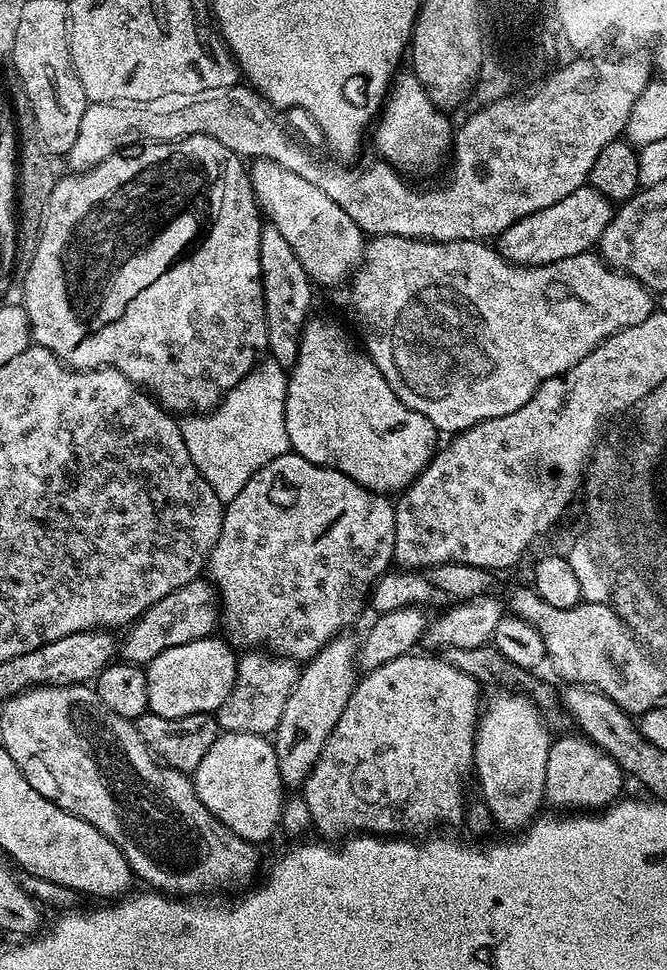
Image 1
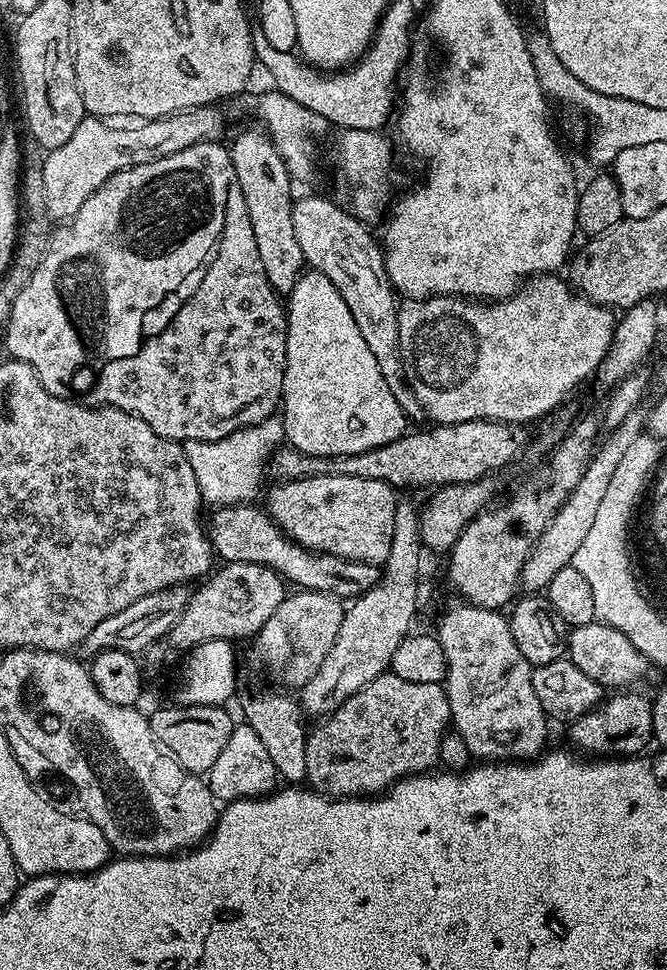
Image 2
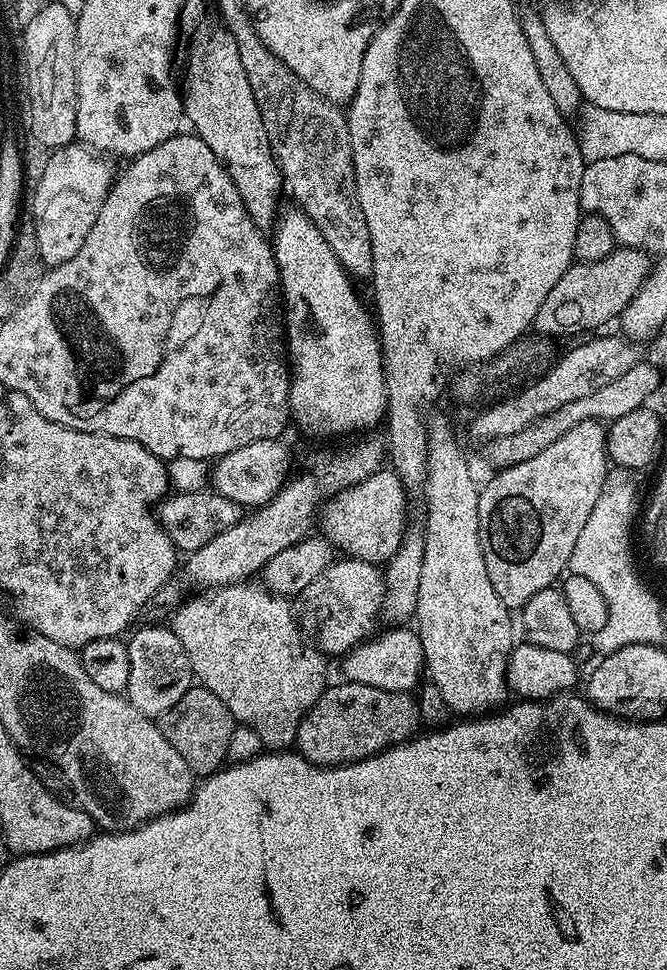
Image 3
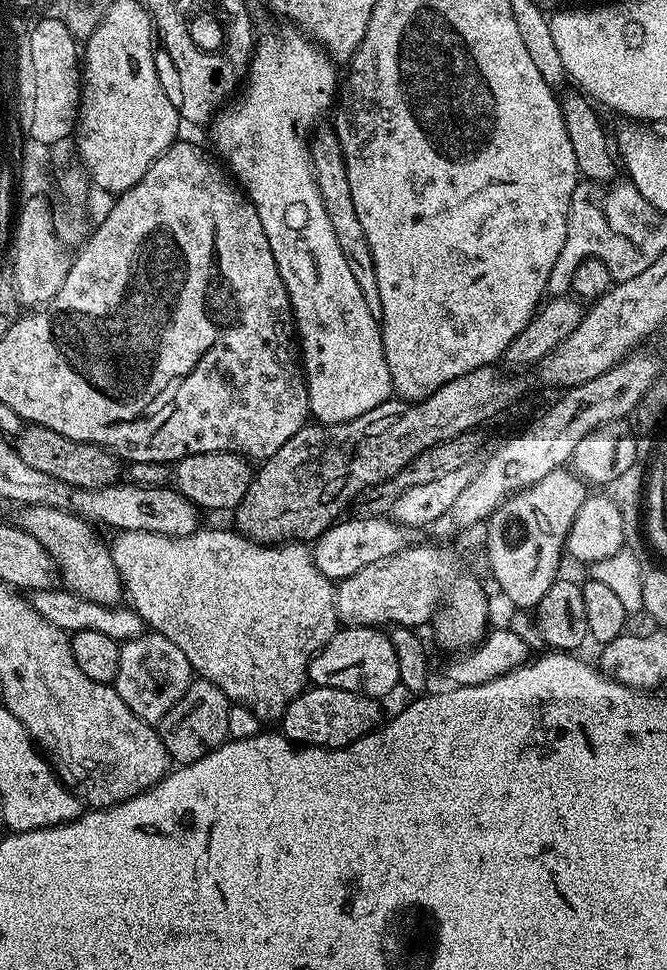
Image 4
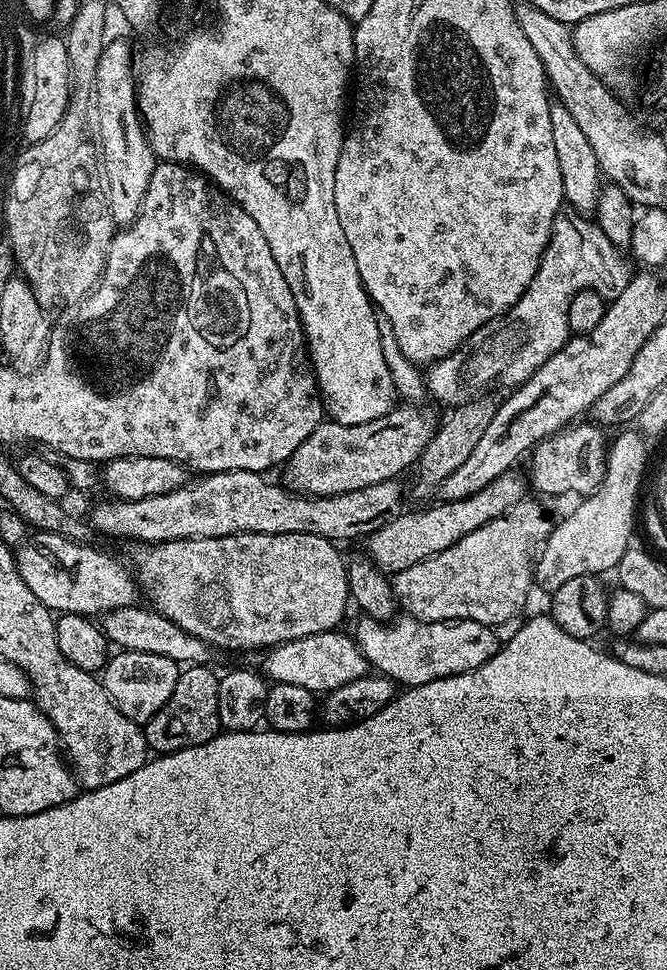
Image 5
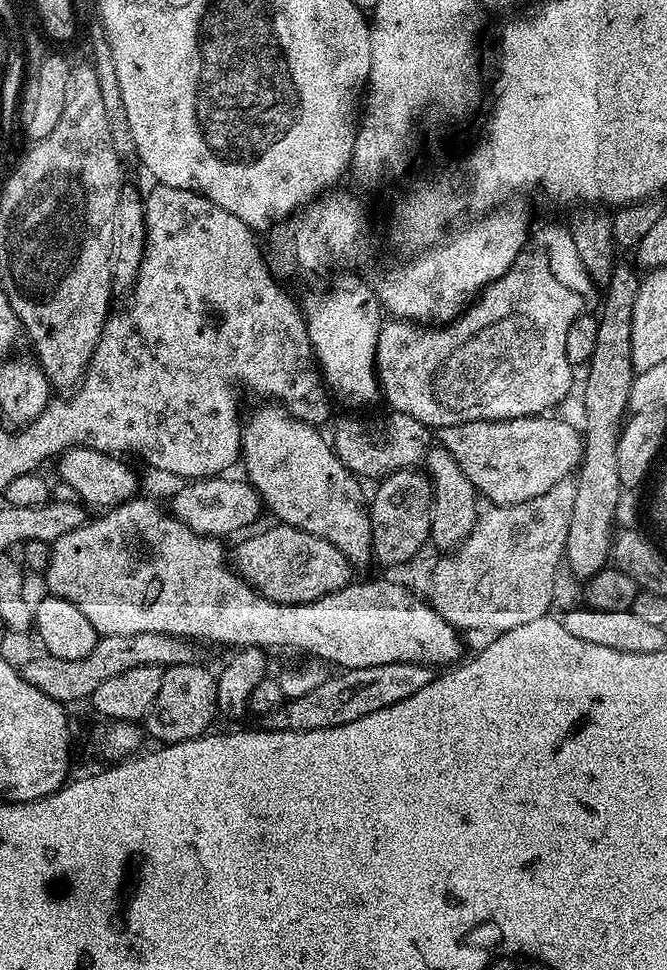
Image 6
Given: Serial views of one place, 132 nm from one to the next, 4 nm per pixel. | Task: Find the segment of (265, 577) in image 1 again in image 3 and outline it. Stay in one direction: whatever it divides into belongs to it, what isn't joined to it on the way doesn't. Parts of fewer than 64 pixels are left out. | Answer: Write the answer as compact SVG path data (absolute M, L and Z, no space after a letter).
M381 470L376 475L350 486L333 496L318 516L323 535L333 547L345 552L345 557L383 565L398 550L409 527L408 496L404 483L391 470Z

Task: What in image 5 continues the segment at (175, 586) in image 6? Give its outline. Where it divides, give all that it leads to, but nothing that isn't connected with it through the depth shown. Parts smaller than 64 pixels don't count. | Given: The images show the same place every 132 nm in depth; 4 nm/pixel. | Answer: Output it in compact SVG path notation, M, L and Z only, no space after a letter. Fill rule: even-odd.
M36 530L20 543L14 555L22 582L26 582L34 598L52 609L53 613L69 612L96 618L110 610L137 603L138 585L129 565L95 548L92 542L69 540L67 536L59 536L56 532ZM400 614L388 623L360 618L354 639L379 675L413 688L438 678L466 674L494 658L502 640L492 632L495 631L489 625L473 620L419 620L417 616Z

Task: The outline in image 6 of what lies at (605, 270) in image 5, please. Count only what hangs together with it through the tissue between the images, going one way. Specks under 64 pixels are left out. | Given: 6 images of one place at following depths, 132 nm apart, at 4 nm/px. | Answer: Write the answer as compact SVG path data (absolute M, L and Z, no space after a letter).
M548 224L545 228L538 229L537 232L535 229L528 243L524 245L524 249L516 256L512 269L483 289L479 297L473 300L455 320L443 326L432 327L420 322L392 318L381 327L376 347L376 371L383 399L388 399L387 407L394 412L410 414L430 430L443 430L471 420L513 420L523 416L539 416L547 413L555 404L562 403L572 388L574 366L566 358L566 330L570 330L570 322L574 322L574 318L578 318L585 311L584 300L592 300L595 296L597 299L597 285L593 284L586 266L582 266L582 258L578 258L578 250L574 250L574 238L571 231L565 225L563 228L560 224Z

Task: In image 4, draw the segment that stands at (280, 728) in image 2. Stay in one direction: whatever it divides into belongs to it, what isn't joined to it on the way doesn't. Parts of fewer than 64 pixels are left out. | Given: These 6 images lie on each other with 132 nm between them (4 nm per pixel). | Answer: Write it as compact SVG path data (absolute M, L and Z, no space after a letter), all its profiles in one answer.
M201 526L196 531L185 536L163 536L150 534L142 530L129 532L117 531L113 540L110 540L110 553L114 566L120 575L120 583L124 585L126 600L130 607L144 619L145 625L151 631L162 634L186 654L193 673L201 680L209 680L227 694L232 704L241 704L249 708L261 722L279 722L284 716L286 706L298 693L304 691L309 683L308 667L312 659L334 638L338 630L338 617L336 614L336 584L318 570L313 549L304 542L290 544L255 544L247 540L235 530L227 532L224 528L207 528Z

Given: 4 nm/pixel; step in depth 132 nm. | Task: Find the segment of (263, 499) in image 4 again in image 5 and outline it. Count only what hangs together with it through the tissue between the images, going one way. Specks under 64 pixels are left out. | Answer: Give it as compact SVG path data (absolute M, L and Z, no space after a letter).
M396 406L382 418L374 418L374 422L366 422L358 426L346 426L345 424L334 424L325 422L294 450L294 454L286 462L283 469L283 483L291 491L306 496L337 496L346 494L350 490L362 490L366 486L374 486L378 482L397 479L401 474L413 467L419 461L422 450L430 442L430 438L435 436L438 427L437 417L432 417L430 413L423 412L420 406Z

